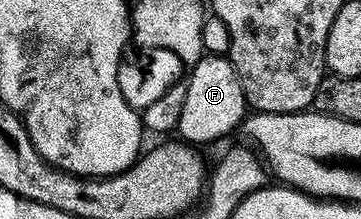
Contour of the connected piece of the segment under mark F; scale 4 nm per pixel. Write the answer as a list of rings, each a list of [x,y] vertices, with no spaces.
[[[205,55],[191,66],[188,82],[183,86],[186,103],[182,103],[178,133],[185,142],[201,147],[207,141],[216,141],[227,133],[241,128],[246,116],[244,87],[232,62],[224,55]]]

